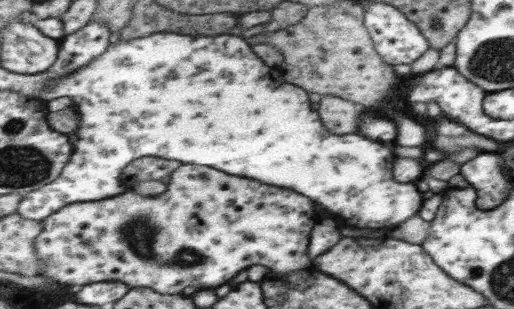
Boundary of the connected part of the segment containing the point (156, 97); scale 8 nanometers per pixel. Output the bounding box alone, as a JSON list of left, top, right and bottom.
[16,31,421,229]

